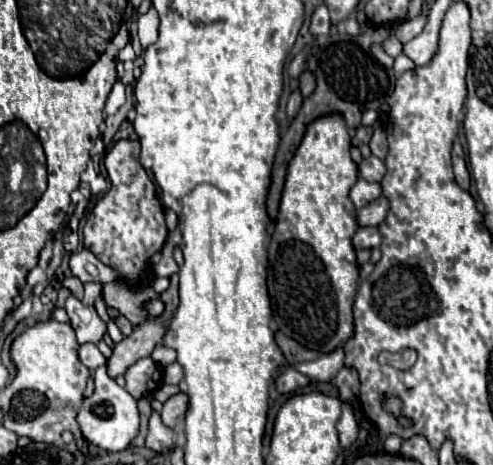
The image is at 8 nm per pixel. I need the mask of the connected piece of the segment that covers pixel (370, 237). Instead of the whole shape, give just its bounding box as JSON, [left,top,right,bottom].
[353,226,381,252]

